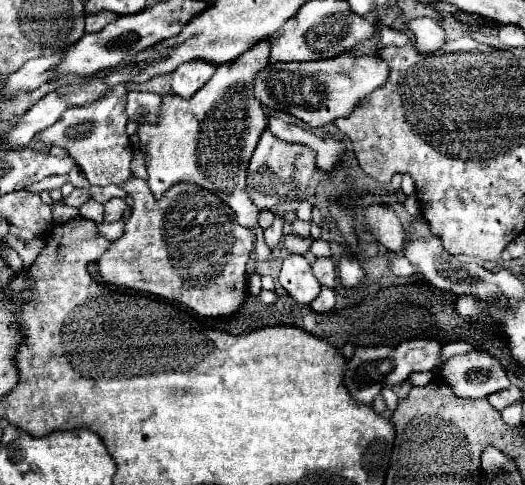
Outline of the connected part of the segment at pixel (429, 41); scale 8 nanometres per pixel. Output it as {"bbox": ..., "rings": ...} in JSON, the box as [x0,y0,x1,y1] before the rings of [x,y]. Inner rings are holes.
{"bbox":[408,17,446,53],"rings":[[[430,17],[414,19],[408,23],[408,27],[414,31],[414,43],[422,53],[432,53],[432,49],[438,49],[446,43],[446,31]]]}

